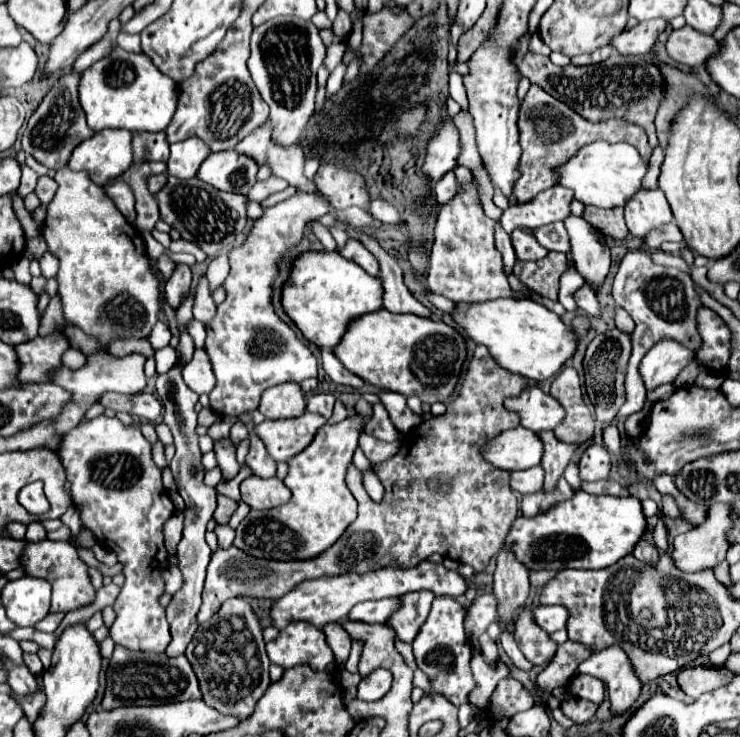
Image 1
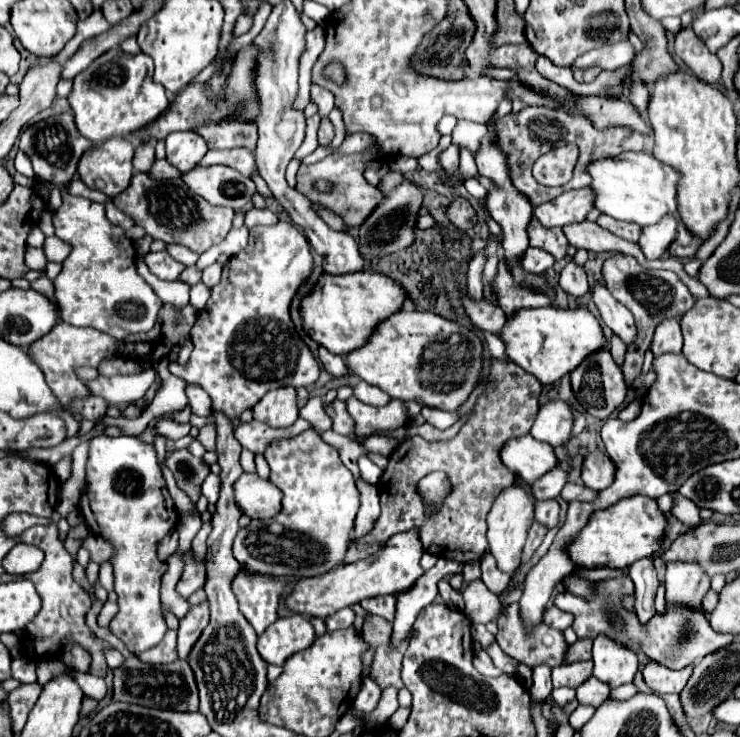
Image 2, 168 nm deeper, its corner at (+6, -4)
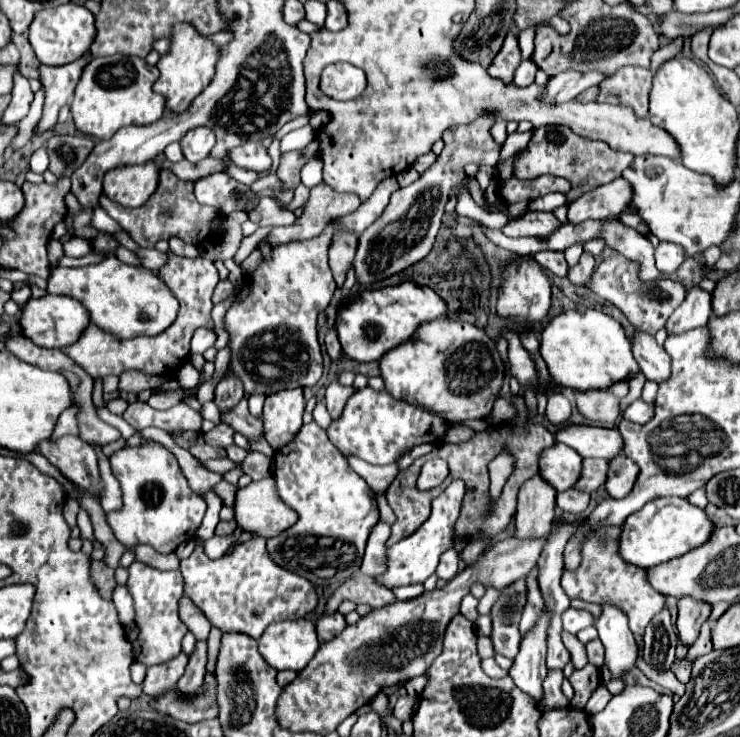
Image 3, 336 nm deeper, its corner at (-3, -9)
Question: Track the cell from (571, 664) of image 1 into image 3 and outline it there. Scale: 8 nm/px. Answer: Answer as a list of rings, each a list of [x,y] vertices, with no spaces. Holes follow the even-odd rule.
[[[599,638],[597,640],[591,640],[587,644],[587,654],[589,654],[589,662],[593,666],[597,666],[597,668],[605,662],[605,648],[603,648],[603,644],[601,644]]]

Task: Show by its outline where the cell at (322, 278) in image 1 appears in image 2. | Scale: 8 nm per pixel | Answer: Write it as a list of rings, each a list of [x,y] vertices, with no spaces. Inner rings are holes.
[[[322,273],[312,291],[300,301],[302,329],[312,341],[344,357],[346,353],[350,353],[350,349],[358,349],[380,321],[396,313],[402,307],[404,299],[406,291],[402,289],[402,285],[382,273]]]

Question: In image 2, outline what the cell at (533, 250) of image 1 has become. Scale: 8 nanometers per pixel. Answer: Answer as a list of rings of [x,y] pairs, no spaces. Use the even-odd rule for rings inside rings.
[[[528,247],[526,253],[522,253],[522,257],[518,259],[518,265],[520,269],[528,271],[528,273],[544,273],[548,271],[552,265],[554,265],[554,257],[542,249],[534,249],[534,247]]]

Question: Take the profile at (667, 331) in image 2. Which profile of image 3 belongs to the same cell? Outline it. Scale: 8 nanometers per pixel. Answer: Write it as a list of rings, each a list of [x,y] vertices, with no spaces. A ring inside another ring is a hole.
[[[691,286],[683,304],[667,320],[667,332],[681,334],[685,330],[705,326],[711,312],[711,294],[699,286]]]

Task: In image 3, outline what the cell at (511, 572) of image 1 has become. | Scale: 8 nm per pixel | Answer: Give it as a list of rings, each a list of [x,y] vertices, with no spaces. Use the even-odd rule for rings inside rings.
[[[539,472],[521,486],[515,514],[515,536],[531,538],[551,532],[555,518],[555,494],[557,490],[543,480]]]

